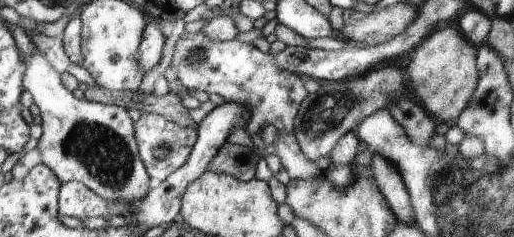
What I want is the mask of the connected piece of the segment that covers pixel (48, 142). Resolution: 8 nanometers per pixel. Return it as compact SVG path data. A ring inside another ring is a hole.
M37 49L36 55L32 57L25 55L25 57L24 85L31 93L35 105L40 109L42 135L38 139L36 148L40 151L41 163L48 165L61 183L73 180L81 182L108 202L133 204L147 196L147 191L150 190L149 175L137 155L137 143L133 137L133 119L129 117L125 108L75 97L71 91L63 87L59 73L53 71L53 67L45 61L44 55Z

